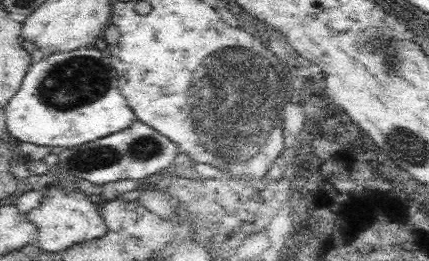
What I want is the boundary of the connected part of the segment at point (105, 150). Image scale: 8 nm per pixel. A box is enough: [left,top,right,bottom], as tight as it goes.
[57,120,179,185]

